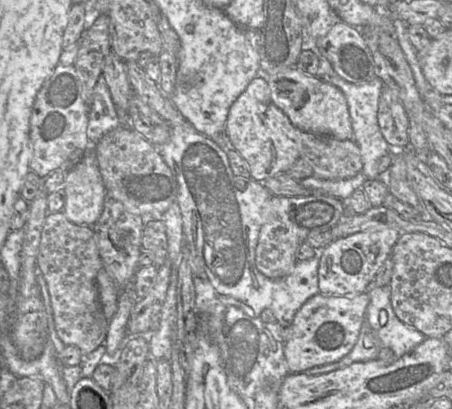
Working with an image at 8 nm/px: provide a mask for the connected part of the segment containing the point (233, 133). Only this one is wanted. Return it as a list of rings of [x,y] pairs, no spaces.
[[[255,77],[229,109],[224,139],[246,161],[251,179],[262,182],[280,173],[286,173],[301,155],[301,130],[272,102],[267,77]]]

